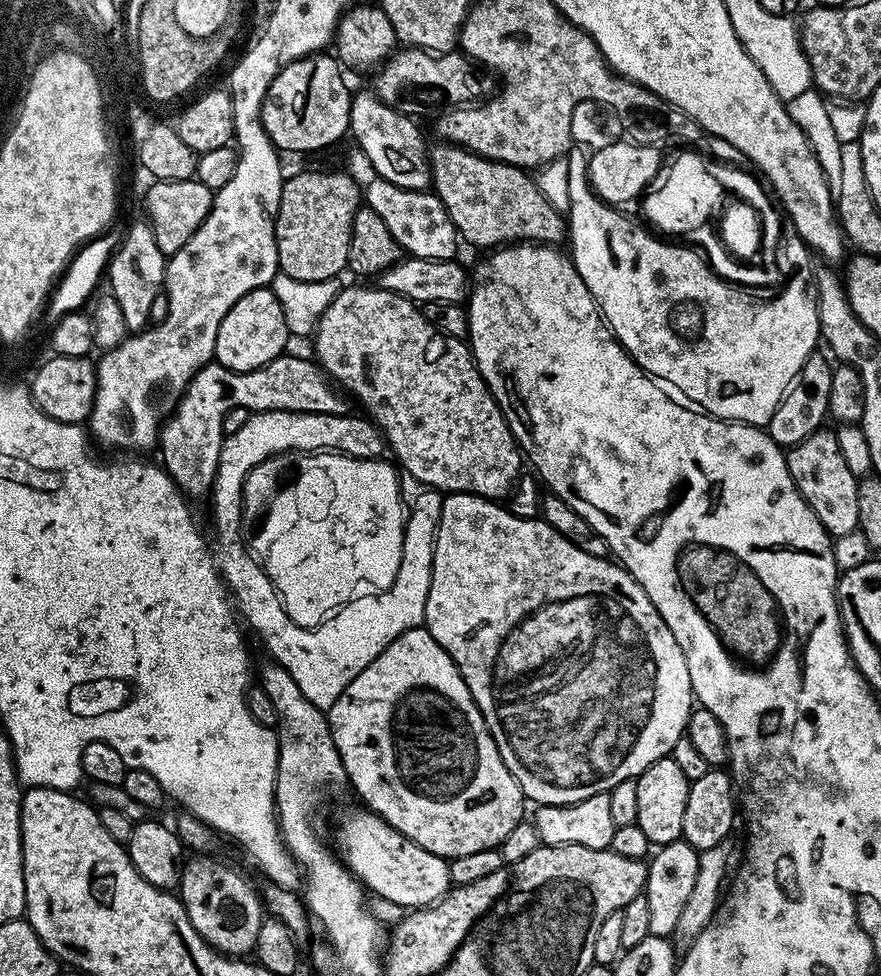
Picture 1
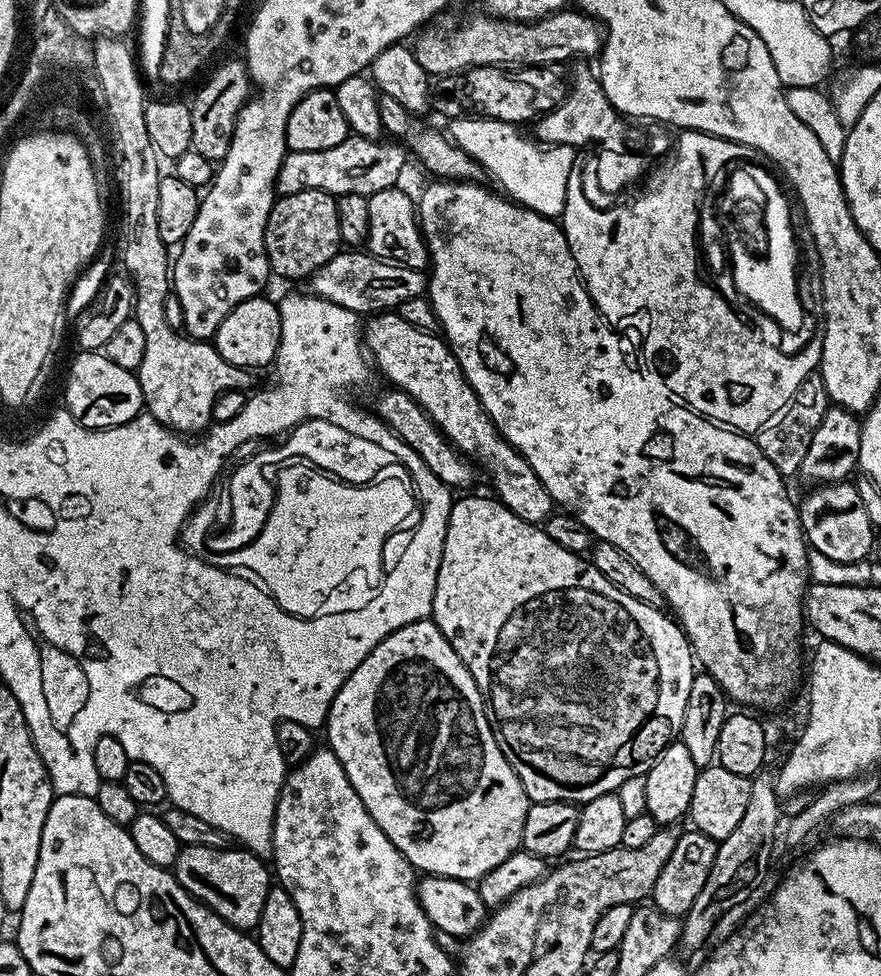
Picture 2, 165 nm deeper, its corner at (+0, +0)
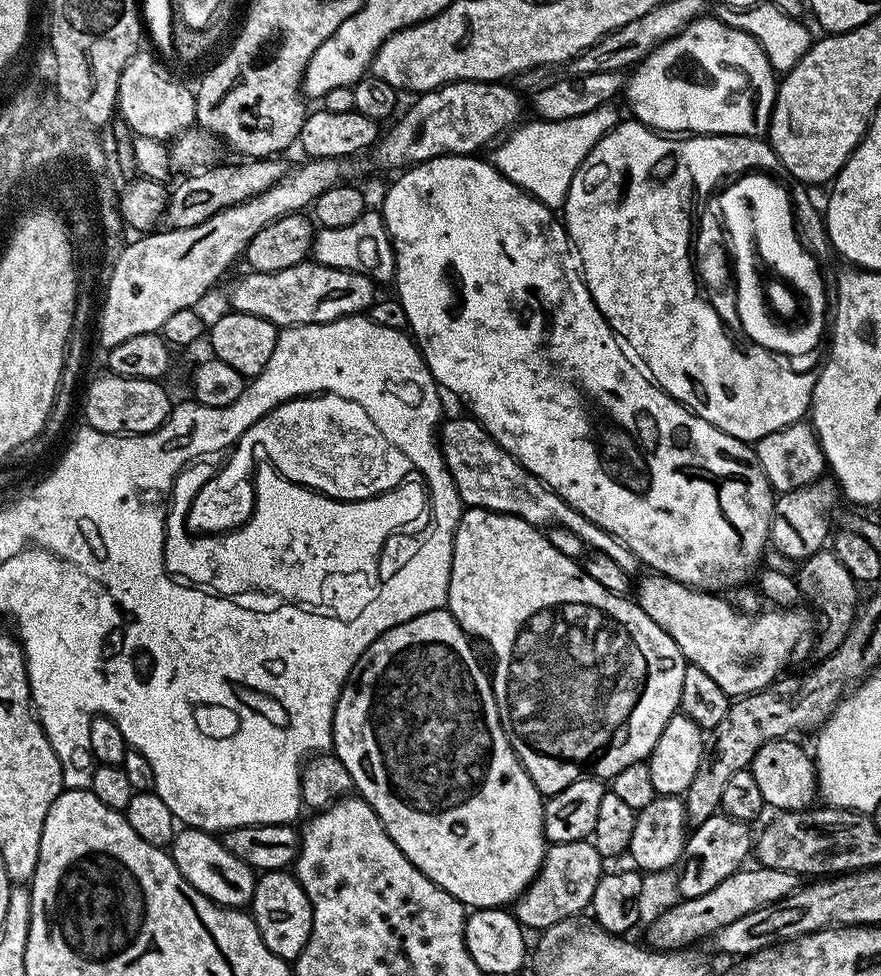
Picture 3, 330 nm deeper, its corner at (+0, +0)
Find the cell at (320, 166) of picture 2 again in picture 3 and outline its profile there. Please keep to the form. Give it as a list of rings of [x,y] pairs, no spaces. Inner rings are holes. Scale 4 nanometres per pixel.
[[[252,158],[247,162],[240,162],[244,164],[224,164],[221,168],[208,168],[205,172],[196,172],[193,174],[189,180],[184,180],[180,185],[175,189],[174,187],[169,191],[168,194],[168,211],[166,213],[166,224],[168,228],[189,228],[190,226],[198,226],[198,222],[206,222],[206,218],[210,218],[214,214],[218,214],[222,210],[226,210],[230,206],[234,206],[235,204],[241,204],[242,202],[246,202],[250,198],[254,198],[254,194],[262,194],[262,190],[270,190],[270,186],[274,186],[282,177],[284,177],[286,173],[286,165],[284,166],[283,162],[280,161],[283,159],[280,158]]]

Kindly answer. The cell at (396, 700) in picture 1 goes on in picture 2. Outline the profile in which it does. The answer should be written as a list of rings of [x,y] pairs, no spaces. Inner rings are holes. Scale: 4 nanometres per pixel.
[[[429,618],[410,622],[406,626],[394,630],[394,634],[390,634],[382,642],[378,642],[378,646],[374,646],[374,650],[370,650],[370,654],[366,654],[366,658],[358,666],[358,670],[354,670],[350,674],[350,678],[346,678],[342,690],[338,690],[332,708],[328,711],[327,728],[327,747],[332,749],[338,762],[342,762],[342,766],[346,770],[346,778],[350,778],[350,782],[354,786],[358,798],[362,798],[370,818],[374,818],[374,822],[378,822],[382,834],[386,834],[386,838],[390,838],[390,842],[394,842],[394,846],[398,846],[398,850],[412,863],[417,873],[476,882],[490,870],[494,870],[494,866],[506,862],[506,858],[510,858],[510,854],[521,847],[522,826],[526,822],[530,803],[528,795],[524,792],[518,774],[514,774],[510,762],[506,762],[502,750],[498,750],[498,742],[494,742],[494,734],[490,730],[490,722],[484,712],[484,699],[474,678],[470,678],[470,670],[466,670],[462,658],[458,658],[458,654],[454,654],[454,646],[450,646],[450,642],[446,642],[446,638],[442,634],[442,630],[438,630],[435,620]]]

